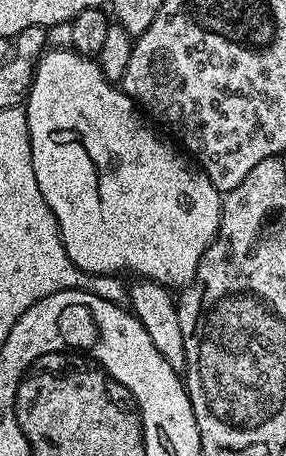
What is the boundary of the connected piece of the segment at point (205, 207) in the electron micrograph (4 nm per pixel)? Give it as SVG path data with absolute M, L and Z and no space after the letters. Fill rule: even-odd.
M47 49L43 51L34 70L34 80L30 86L30 92L26 94L24 104L24 110L28 117L28 137L32 149L32 173L36 173L36 185L40 185L40 193L44 193L44 201L48 201L48 209L55 215L58 222L59 235L63 239L64 249L67 250L71 261L90 275L117 276L122 273L120 271L131 271L134 277L151 279L157 283L163 283L164 286L171 289L181 289L193 281L196 269L200 265L200 257L204 257L208 245L220 229L223 192L216 190L212 181L206 176L206 172L195 166L173 142L165 143L145 123L147 120L138 104L122 90L121 86L106 80L104 73L91 56L81 55L79 51L73 49L65 50Z

